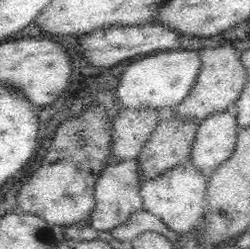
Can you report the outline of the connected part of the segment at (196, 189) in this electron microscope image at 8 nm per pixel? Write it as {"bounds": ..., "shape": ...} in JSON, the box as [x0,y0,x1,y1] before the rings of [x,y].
{"bounds":[141,158,207,232],"shape":[[[189,158],[159,173],[159,176],[142,181],[141,196],[144,210],[159,216],[174,230],[192,232],[203,217],[207,189],[207,175]]]}

